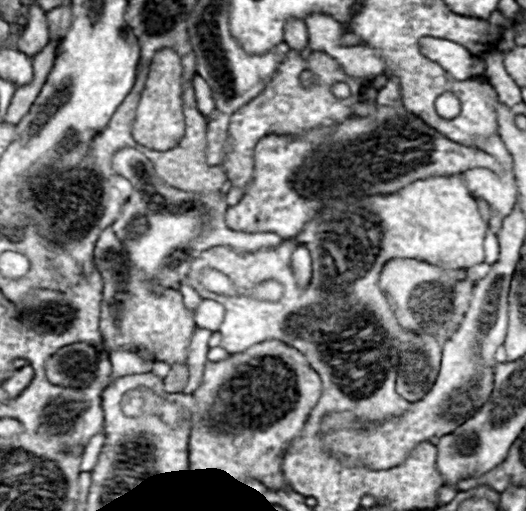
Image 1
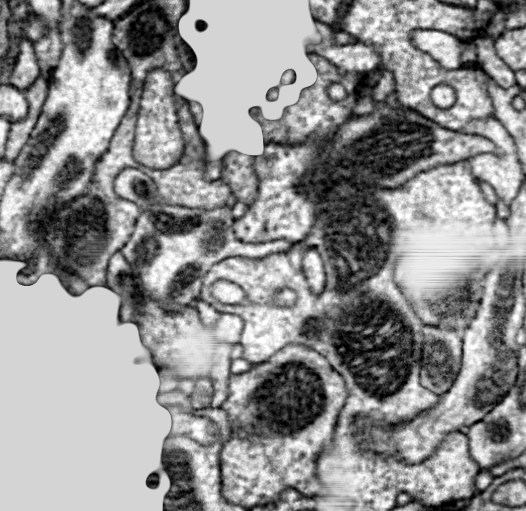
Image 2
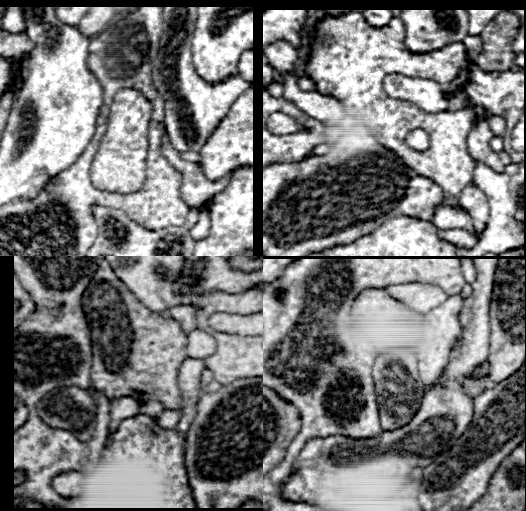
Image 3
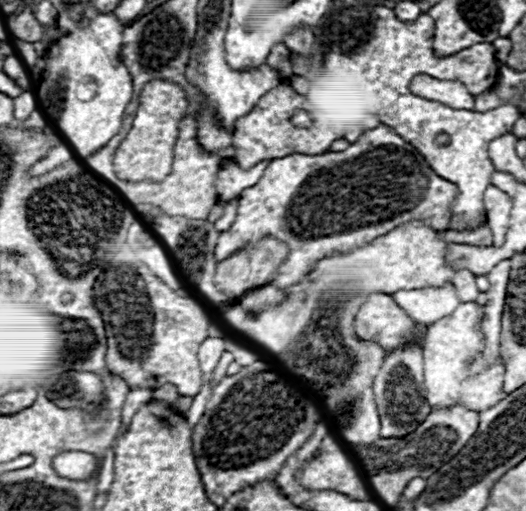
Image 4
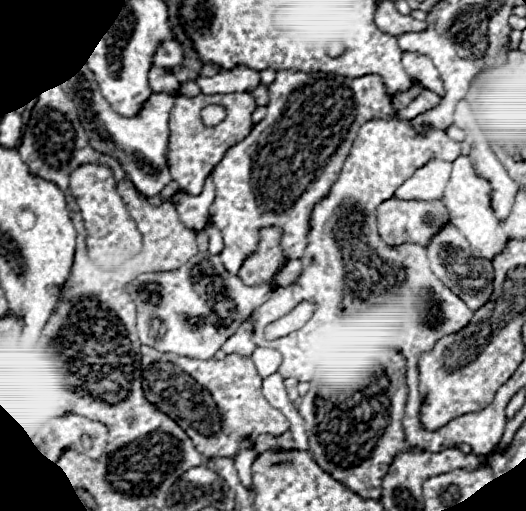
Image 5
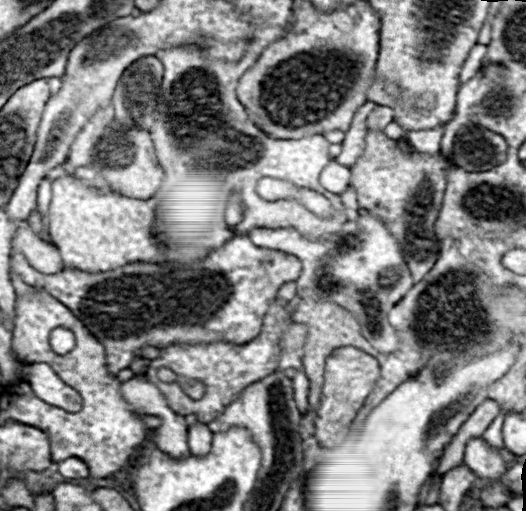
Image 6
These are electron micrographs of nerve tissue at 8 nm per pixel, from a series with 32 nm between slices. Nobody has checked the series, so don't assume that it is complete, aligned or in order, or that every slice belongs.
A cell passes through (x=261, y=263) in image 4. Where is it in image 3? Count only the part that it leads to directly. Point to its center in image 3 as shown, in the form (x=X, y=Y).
(x=241, y=261)

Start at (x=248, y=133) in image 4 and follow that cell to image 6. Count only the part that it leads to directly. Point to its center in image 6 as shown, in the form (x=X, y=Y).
(x=224, y=367)

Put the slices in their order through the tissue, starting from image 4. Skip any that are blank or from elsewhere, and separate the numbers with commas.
4, 5, 3, 6, 1, 2

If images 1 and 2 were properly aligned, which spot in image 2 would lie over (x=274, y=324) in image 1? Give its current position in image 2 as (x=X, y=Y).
(x=293, y=330)

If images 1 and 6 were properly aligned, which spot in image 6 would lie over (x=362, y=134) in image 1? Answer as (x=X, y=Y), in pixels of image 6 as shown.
(x=151, y=327)

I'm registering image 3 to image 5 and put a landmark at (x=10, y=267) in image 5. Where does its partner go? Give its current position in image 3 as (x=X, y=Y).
(x=18, y=129)

